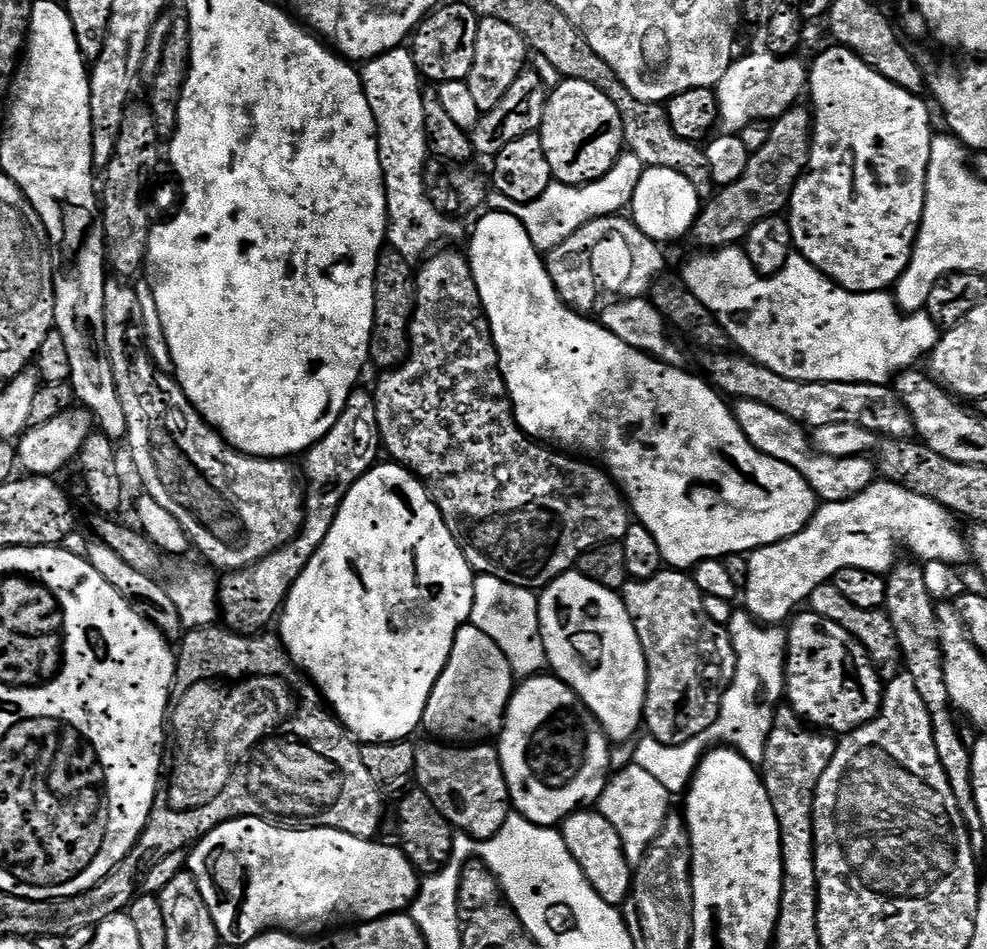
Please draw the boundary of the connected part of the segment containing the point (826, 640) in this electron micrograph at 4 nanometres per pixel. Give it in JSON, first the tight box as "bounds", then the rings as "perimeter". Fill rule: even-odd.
{"bounds":[784,610,885,734],"perimeter":[[[804,610],[791,617],[786,635],[788,638],[788,655],[784,658],[786,704],[801,721],[820,730],[847,734],[855,728],[869,724],[879,714],[885,690],[882,677],[869,658],[867,650],[849,632],[842,630],[838,622],[830,622],[817,612]]]}

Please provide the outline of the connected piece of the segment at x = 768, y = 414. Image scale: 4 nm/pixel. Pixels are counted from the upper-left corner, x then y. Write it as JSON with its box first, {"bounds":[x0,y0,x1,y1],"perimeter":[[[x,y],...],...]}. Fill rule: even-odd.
{"bounds":[734,400,878,502],"perimeter":[[[737,400],[734,411],[736,421],[742,426],[750,443],[758,450],[762,450],[762,454],[794,466],[794,470],[798,470],[798,474],[806,478],[806,482],[821,501],[838,502],[857,496],[877,479],[878,469],[867,455],[836,458],[817,451],[804,425],[794,422],[794,418],[786,418],[786,414],[778,414],[778,410],[770,406],[762,406],[750,400]]]}

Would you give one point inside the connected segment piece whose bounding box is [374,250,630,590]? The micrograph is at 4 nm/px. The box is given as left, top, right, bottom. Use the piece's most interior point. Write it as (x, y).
(520, 512)

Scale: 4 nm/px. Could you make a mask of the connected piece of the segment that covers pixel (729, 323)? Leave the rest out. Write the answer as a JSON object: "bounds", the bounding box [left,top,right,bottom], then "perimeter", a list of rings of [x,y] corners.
{"bounds":[682,246,941,384],"perimeter":[[[729,246],[701,252],[704,253],[694,257],[682,269],[686,286],[698,294],[698,302],[702,302],[706,310],[716,315],[731,343],[737,344],[743,355],[774,370],[774,374],[810,382],[888,384],[897,374],[911,369],[919,356],[927,357],[941,338],[941,329],[929,318],[927,311],[914,312],[905,318],[891,291],[846,290],[824,272],[819,272],[802,255],[793,254],[778,274],[761,276],[754,270],[743,247]]]}

